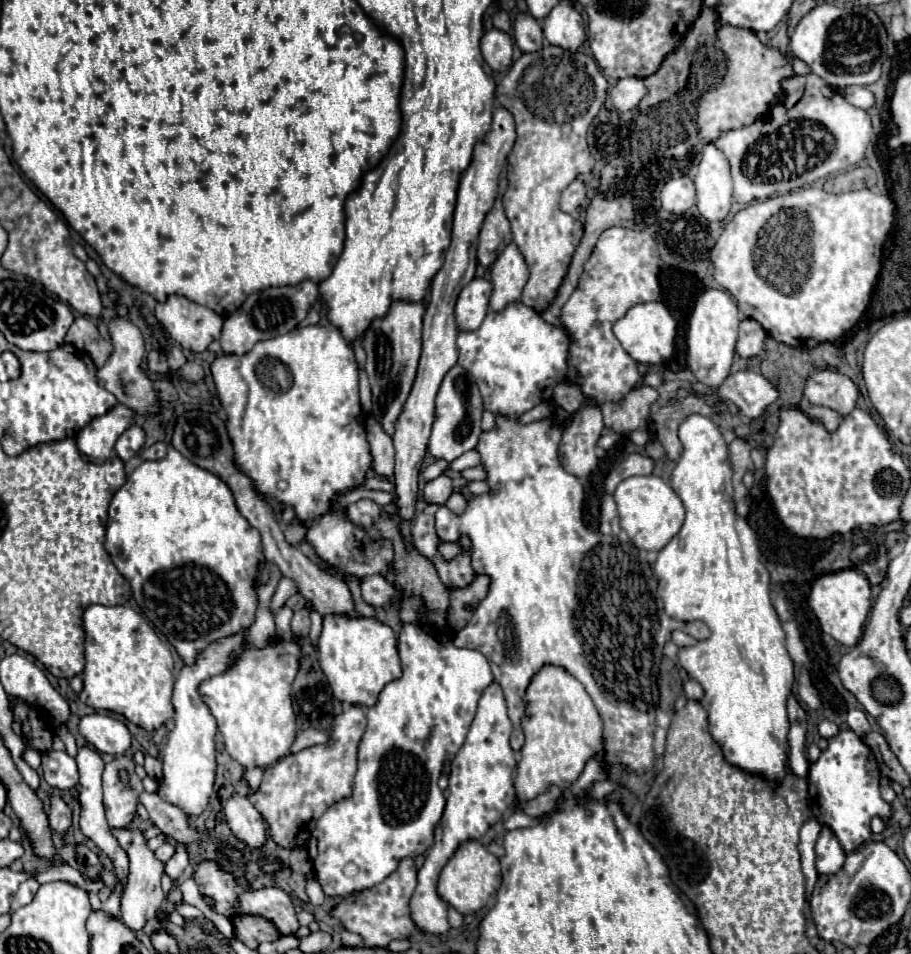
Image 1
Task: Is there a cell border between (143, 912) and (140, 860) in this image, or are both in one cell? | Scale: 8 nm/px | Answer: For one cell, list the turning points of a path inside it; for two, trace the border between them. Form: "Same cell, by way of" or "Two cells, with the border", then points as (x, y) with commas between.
Same cell, by way of (138, 886)

